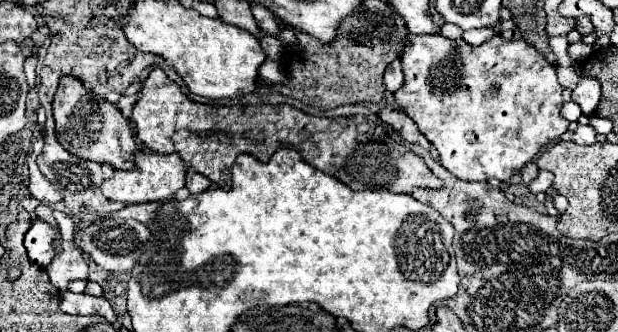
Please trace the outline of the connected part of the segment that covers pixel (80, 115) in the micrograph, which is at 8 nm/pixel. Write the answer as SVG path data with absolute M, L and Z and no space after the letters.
M64 75L58 85L58 93L52 101L54 121L56 121L56 139L60 145L82 157L96 163L108 163L114 169L132 169L134 167L134 151L136 143L132 137L130 121L122 117L120 109L106 99L88 91L82 81L72 75Z

